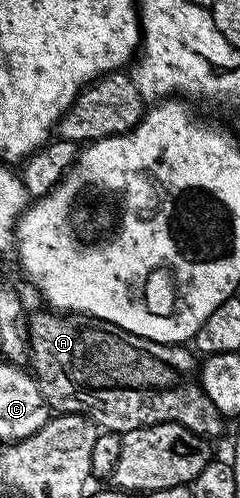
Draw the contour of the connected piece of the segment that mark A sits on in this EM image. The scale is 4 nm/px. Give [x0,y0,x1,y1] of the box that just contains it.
[28,313,223,440]

